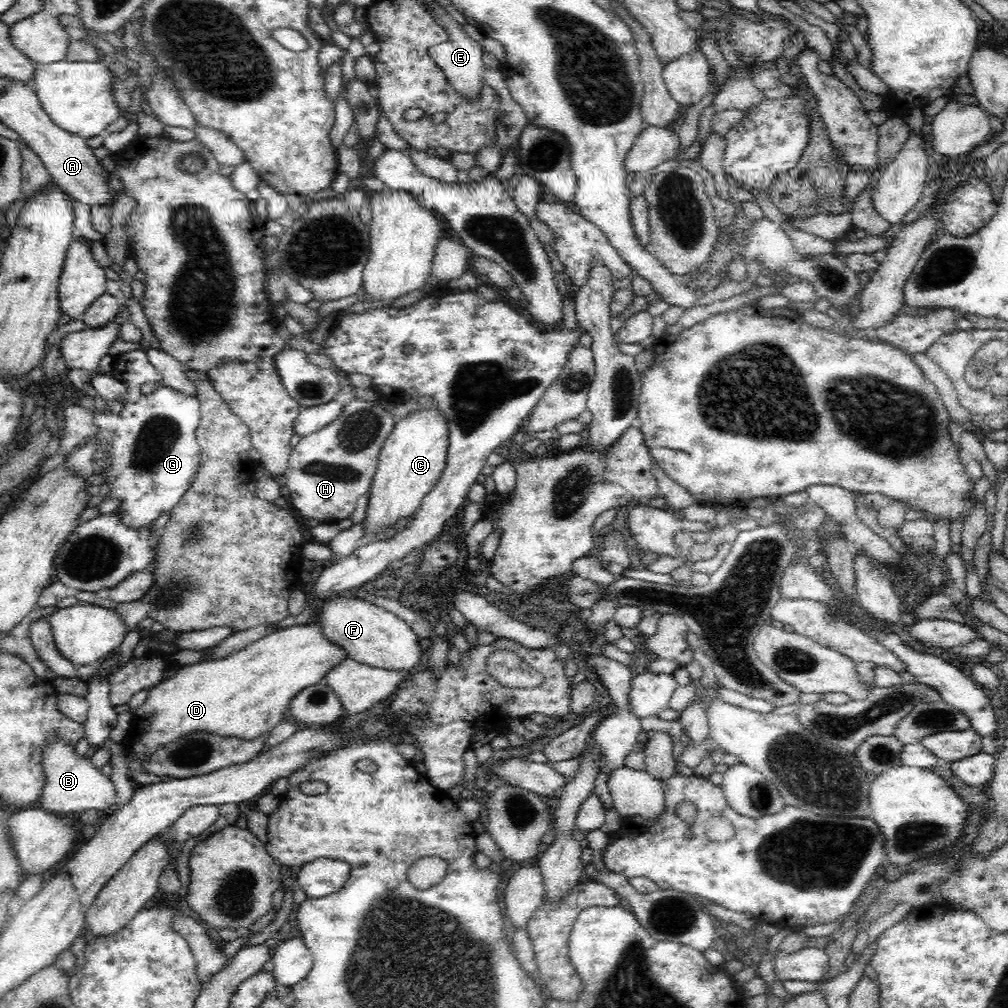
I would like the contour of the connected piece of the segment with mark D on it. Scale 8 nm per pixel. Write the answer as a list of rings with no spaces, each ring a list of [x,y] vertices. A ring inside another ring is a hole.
[[[312,622],[275,631],[232,656],[184,665],[173,677],[150,688],[144,703],[134,709],[126,739],[129,745],[127,755],[142,761],[152,752],[174,743],[180,736],[196,731],[254,741],[285,720],[284,714],[295,694],[303,691],[304,688],[318,684],[336,664],[346,657],[345,651],[336,647],[328,637],[324,636],[320,625]]]

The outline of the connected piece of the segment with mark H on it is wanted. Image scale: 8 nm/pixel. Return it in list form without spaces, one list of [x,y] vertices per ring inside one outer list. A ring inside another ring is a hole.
[[[354,397],[344,405],[343,409],[340,416],[336,420],[332,420],[322,430],[301,437],[299,443],[292,448],[288,468],[284,474],[287,479],[286,485],[290,493],[292,506],[304,518],[315,518],[320,523],[338,523],[340,520],[350,518],[354,508],[356,508],[358,498],[369,491],[379,461],[379,452],[395,426],[396,418],[390,411],[381,408],[376,401]]]

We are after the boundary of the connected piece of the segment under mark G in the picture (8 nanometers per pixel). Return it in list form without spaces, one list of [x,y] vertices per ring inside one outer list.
[[[144,349],[114,357],[113,370],[127,386],[122,411],[114,414],[107,409],[100,412],[94,408],[97,433],[95,437],[86,438],[78,448],[91,442],[100,455],[102,442],[109,444],[109,463],[102,475],[105,482],[100,490],[106,492],[106,500],[120,500],[114,513],[128,528],[144,528],[151,526],[164,512],[171,512],[191,487],[201,460],[196,438],[201,420],[199,400],[166,385],[149,395],[140,393],[142,384],[163,380],[163,376],[150,364]]]

